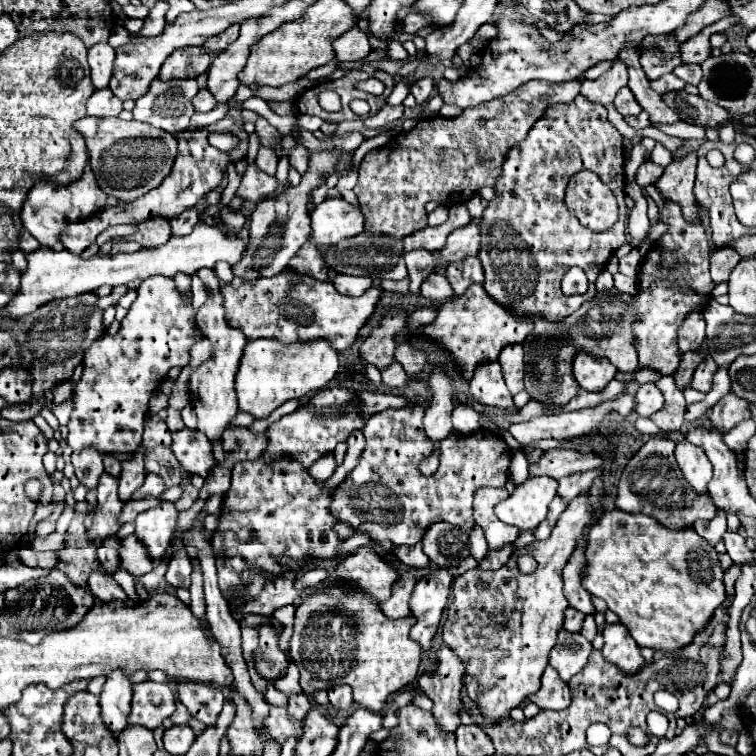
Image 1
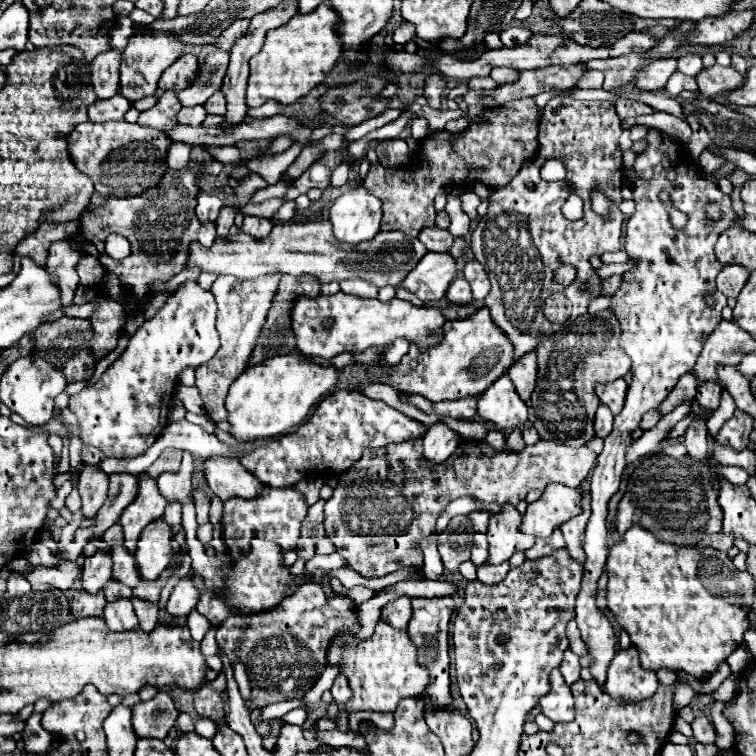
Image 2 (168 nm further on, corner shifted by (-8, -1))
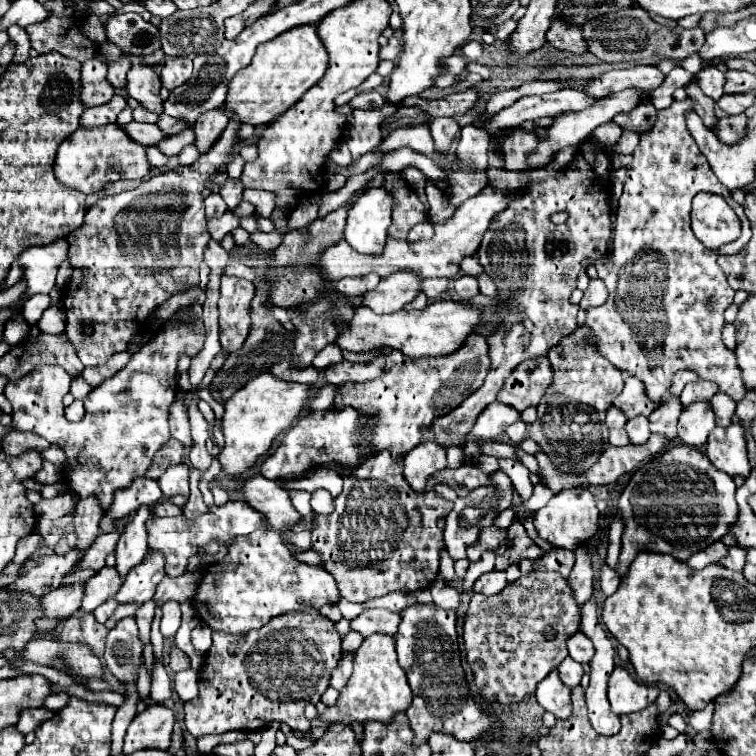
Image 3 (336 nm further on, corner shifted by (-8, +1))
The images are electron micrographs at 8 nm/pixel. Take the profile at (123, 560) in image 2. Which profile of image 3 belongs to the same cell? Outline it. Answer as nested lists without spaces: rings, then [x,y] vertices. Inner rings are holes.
[[[103,567],[95,577],[85,581],[83,585],[85,585],[85,595],[79,609],[83,613],[93,613],[97,605],[115,597],[117,589],[121,587],[121,577],[117,577],[115,567]]]

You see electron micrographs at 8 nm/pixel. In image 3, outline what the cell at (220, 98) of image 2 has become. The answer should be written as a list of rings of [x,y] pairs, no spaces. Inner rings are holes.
[[[213,109],[213,113],[205,113],[205,117],[201,117],[201,121],[197,121],[193,131],[195,131],[195,147],[201,155],[213,147],[213,143],[225,131],[227,123],[229,123],[229,119],[225,117],[223,109]]]

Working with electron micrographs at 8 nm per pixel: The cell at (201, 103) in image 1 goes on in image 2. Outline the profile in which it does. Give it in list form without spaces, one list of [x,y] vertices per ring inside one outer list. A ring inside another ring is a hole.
[[[203,105],[183,107],[183,109],[181,109],[181,115],[179,115],[179,119],[181,119],[183,125],[193,125],[193,127],[201,125],[201,123],[205,121],[205,117],[207,117],[207,111],[205,111]]]

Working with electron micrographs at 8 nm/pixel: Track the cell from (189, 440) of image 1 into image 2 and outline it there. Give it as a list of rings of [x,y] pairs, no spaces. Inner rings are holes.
[[[209,457],[203,461],[203,475],[221,501],[227,501],[229,497],[251,499],[261,493],[261,483],[253,479],[237,459]]]

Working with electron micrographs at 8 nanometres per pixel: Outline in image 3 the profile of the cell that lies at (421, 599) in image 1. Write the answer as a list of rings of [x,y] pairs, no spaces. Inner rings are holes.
[[[419,603],[401,611],[395,647],[399,665],[405,669],[407,681],[413,689],[413,703],[407,709],[407,717],[411,731],[415,733],[415,745],[427,743],[431,733],[451,735],[457,741],[469,743],[503,735],[503,723],[499,715],[483,711],[481,703],[473,699],[465,673],[461,673],[461,651],[455,621],[455,611],[445,611],[437,605]]]

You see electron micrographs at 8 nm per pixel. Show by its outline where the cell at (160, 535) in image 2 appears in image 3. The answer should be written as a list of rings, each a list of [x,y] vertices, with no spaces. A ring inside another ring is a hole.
[[[149,553],[145,561],[137,565],[137,569],[129,571],[115,599],[119,603],[143,605],[153,599],[153,589],[163,577],[165,577],[165,561],[161,561],[161,553]]]

